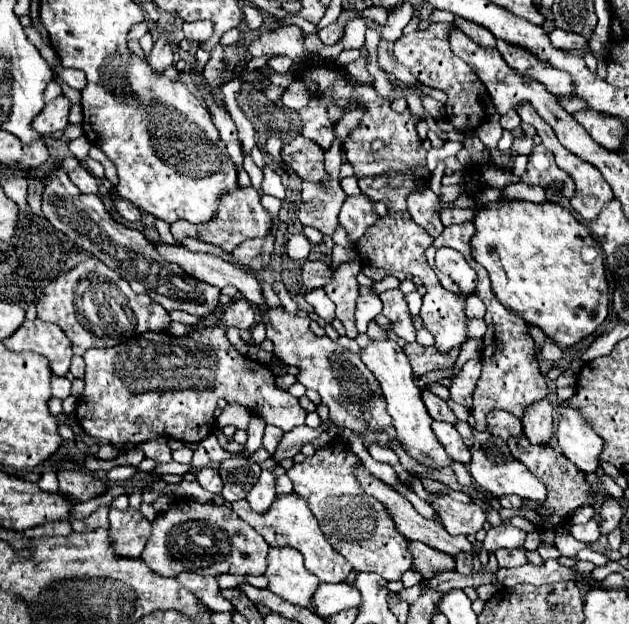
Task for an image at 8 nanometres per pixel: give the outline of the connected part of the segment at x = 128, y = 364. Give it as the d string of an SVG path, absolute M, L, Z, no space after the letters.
M236 299L224 311L222 323L218 327L200 327L194 335L188 337L172 337L166 333L144 333L128 343L120 343L112 349L88 349L84 353L86 373L84 373L84 393L78 399L78 423L80 427L112 447L120 453L126 453L134 447L140 447L152 437L172 437L184 443L200 443L210 435L216 427L216 401L226 397L226 401L238 401L250 413L262 415L268 425L276 425L284 431L290 431L296 425L302 425L306 419L306 411L300 407L298 399L288 391L280 391L274 387L272 371L258 363L242 357L226 339L224 329L235 327L249 330L256 321L256 313L252 303L246 299Z

